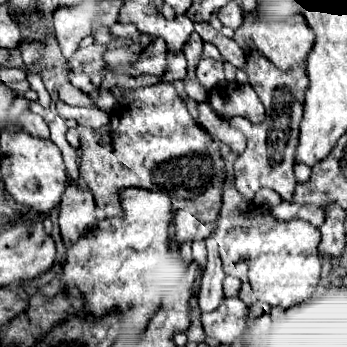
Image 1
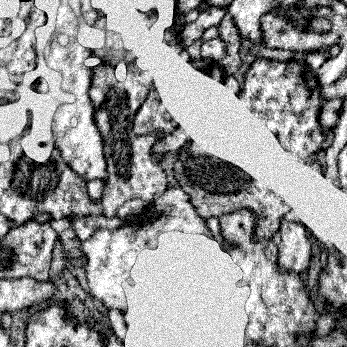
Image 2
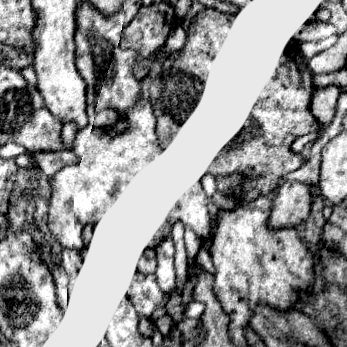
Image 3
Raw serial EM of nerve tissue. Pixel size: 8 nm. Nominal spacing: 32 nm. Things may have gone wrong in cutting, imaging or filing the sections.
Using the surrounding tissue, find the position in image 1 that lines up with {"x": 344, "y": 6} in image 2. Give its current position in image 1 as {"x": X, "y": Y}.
{"x": 86, "y": 38}

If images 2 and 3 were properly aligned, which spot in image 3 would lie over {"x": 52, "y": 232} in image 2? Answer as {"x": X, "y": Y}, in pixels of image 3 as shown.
{"x": 17, "y": 166}

